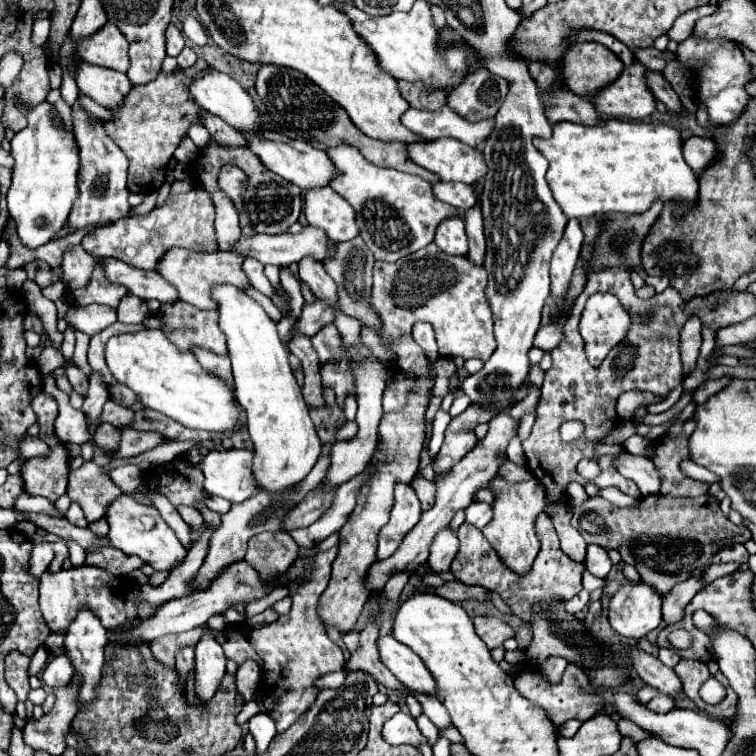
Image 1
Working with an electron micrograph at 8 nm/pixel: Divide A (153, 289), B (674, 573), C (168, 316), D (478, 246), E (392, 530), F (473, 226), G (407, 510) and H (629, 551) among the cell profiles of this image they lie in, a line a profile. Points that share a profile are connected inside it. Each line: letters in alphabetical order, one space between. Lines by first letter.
A
B H
C
D F
E G

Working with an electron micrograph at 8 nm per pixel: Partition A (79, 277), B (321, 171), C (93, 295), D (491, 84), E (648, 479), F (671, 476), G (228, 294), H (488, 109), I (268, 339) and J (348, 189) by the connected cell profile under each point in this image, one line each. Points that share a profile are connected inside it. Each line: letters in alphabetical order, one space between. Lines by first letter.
A
B
C
D H
E
F
G I
J

